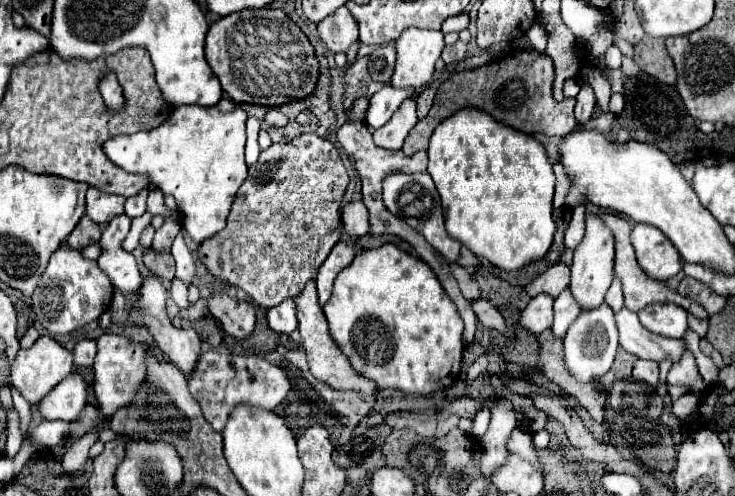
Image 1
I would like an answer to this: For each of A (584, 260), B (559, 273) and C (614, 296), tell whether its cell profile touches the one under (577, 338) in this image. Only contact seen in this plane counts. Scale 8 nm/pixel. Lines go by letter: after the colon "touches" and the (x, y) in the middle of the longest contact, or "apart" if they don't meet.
A: touches (593, 309)
B: apart
C: touches (610, 306)

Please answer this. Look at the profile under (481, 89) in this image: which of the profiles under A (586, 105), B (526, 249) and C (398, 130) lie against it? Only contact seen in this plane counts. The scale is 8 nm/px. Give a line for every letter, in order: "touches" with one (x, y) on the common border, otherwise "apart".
A: touches (573, 112)
B: touches (482, 110)
C: touches (408, 133)

